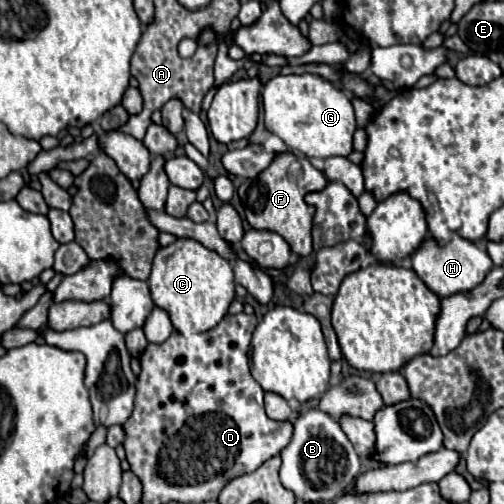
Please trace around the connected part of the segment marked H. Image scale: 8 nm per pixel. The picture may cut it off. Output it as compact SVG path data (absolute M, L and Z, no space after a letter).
M427 237L421 245L411 253L413 271L423 279L423 283L437 293L439 297L447 297L455 291L469 291L483 281L487 271L493 267L485 249L477 247L473 241L463 237L453 237L449 243L439 243L435 237Z

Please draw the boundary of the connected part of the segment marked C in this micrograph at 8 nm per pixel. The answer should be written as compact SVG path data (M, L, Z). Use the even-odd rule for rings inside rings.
M179 237L173 245L159 247L155 253L149 289L153 303L169 313L177 331L209 331L213 325L217 325L217 321L221 321L229 303L235 299L233 267L227 259L203 247L199 241Z

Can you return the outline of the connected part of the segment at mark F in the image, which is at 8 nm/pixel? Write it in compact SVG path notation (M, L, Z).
M291 153L277 155L277 161L273 161L273 165L269 165L269 169L265 169L255 179L243 181L241 187L237 189L237 193L239 193L239 199L245 207L245 219L249 221L249 225L253 229L265 229L265 231L279 233L287 241L287 245L291 247L293 253L307 257L313 253L313 247L311 247L313 207L305 205L303 197L305 197L305 193L323 189L327 185L327 179L307 159L301 159L301 171L299 171L301 175L295 179L289 173L289 167L293 161L297 161L297 157Z

